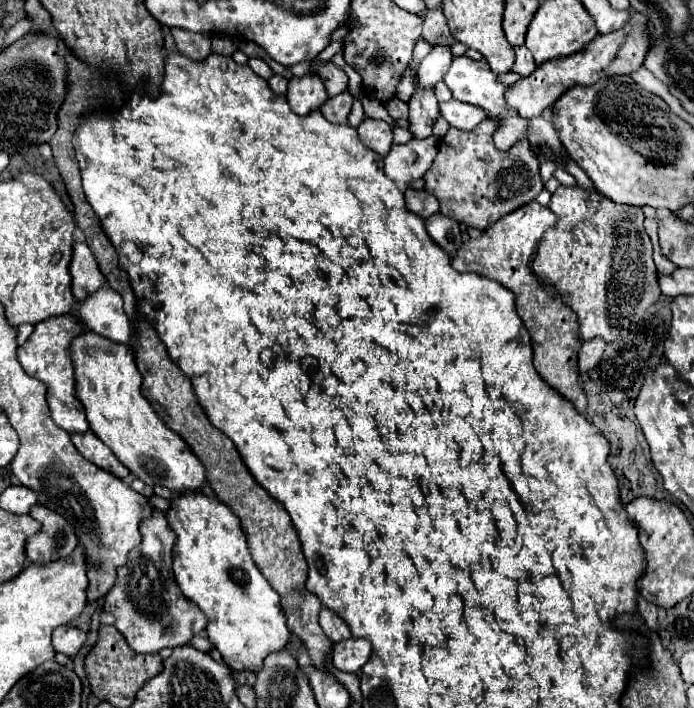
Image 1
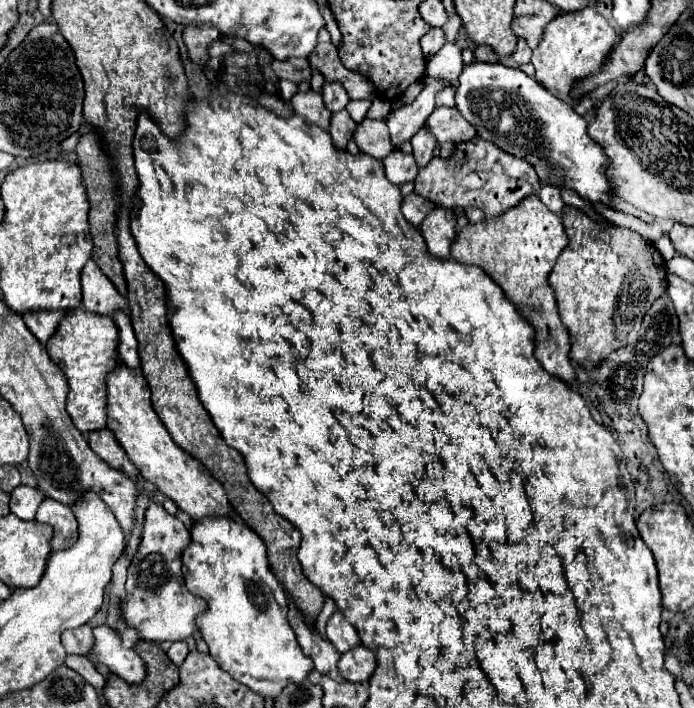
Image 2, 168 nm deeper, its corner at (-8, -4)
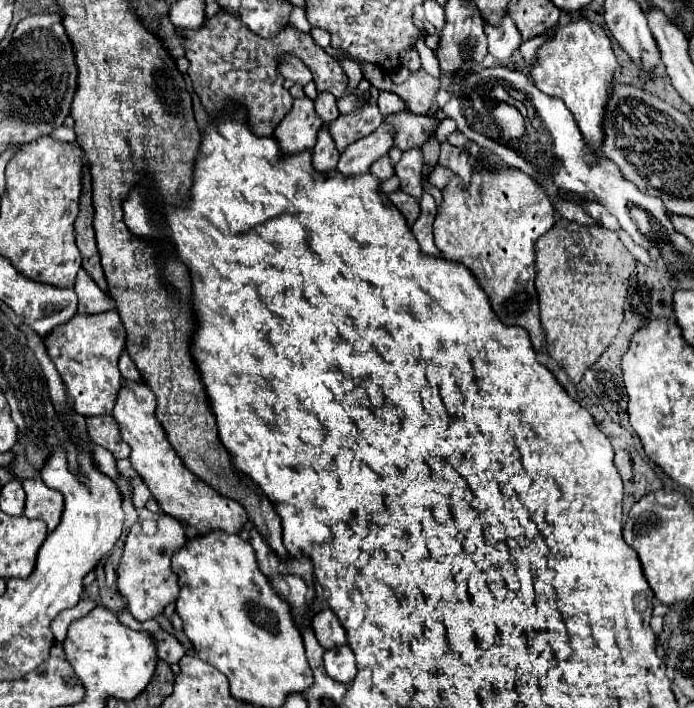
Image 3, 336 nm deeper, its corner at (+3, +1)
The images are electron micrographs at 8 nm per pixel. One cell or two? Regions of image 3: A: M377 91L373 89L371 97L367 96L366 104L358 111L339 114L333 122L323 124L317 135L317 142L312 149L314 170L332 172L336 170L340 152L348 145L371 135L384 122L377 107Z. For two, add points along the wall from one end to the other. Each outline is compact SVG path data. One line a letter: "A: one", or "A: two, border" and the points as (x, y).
A: two, border (330, 123), (328, 131), (339, 152)

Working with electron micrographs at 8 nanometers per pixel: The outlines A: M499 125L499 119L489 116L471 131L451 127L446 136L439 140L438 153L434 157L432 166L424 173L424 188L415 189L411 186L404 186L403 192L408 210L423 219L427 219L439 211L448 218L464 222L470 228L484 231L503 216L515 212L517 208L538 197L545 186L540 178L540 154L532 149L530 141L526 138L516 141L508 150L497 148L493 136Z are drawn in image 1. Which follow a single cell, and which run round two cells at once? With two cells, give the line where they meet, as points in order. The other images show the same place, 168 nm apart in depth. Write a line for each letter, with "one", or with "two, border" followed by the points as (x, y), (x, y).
A: two, border (423, 189), (437, 199), (439, 210)

